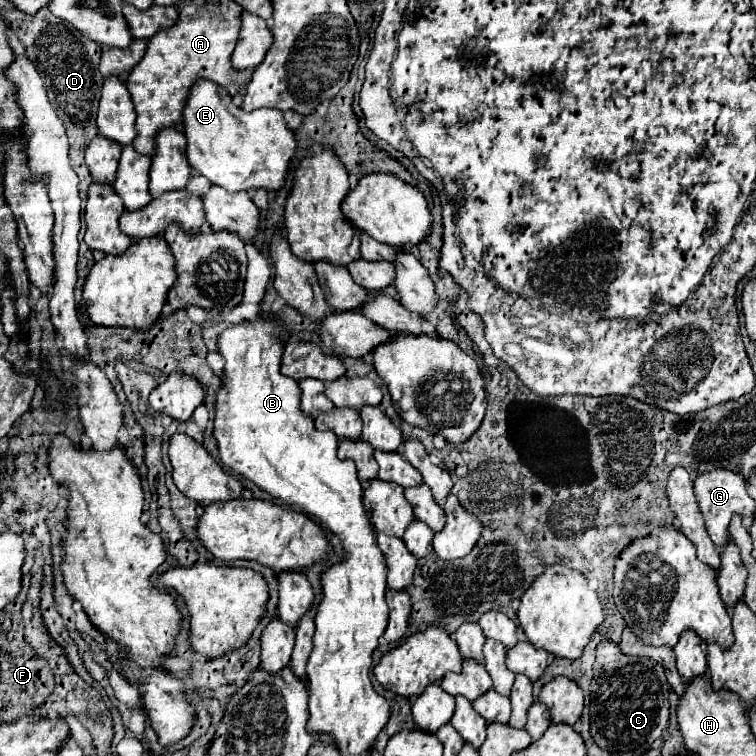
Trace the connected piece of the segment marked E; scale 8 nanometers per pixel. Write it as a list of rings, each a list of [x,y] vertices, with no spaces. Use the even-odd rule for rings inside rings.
[[[197,79],[191,85],[183,107],[183,127],[187,137],[187,161],[193,171],[199,171],[199,175],[207,177],[211,183],[221,185],[227,191],[247,191],[249,187],[279,189],[283,185],[289,161],[295,153],[295,137],[285,125],[279,109],[255,109],[251,113],[243,111],[233,103],[225,87],[207,79]]]

